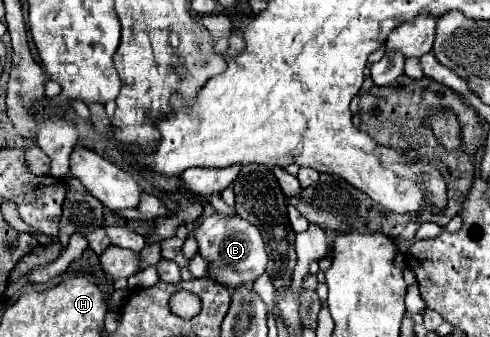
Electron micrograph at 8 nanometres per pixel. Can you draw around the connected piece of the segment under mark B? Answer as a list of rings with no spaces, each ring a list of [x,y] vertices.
[[[214,212],[198,224],[198,228],[194,230],[194,238],[200,256],[208,262],[208,278],[222,286],[228,286],[230,290],[236,290],[242,284],[252,284],[266,270],[268,256],[266,252],[258,250],[264,242],[260,232],[250,222],[238,218],[238,214],[226,216]]]

